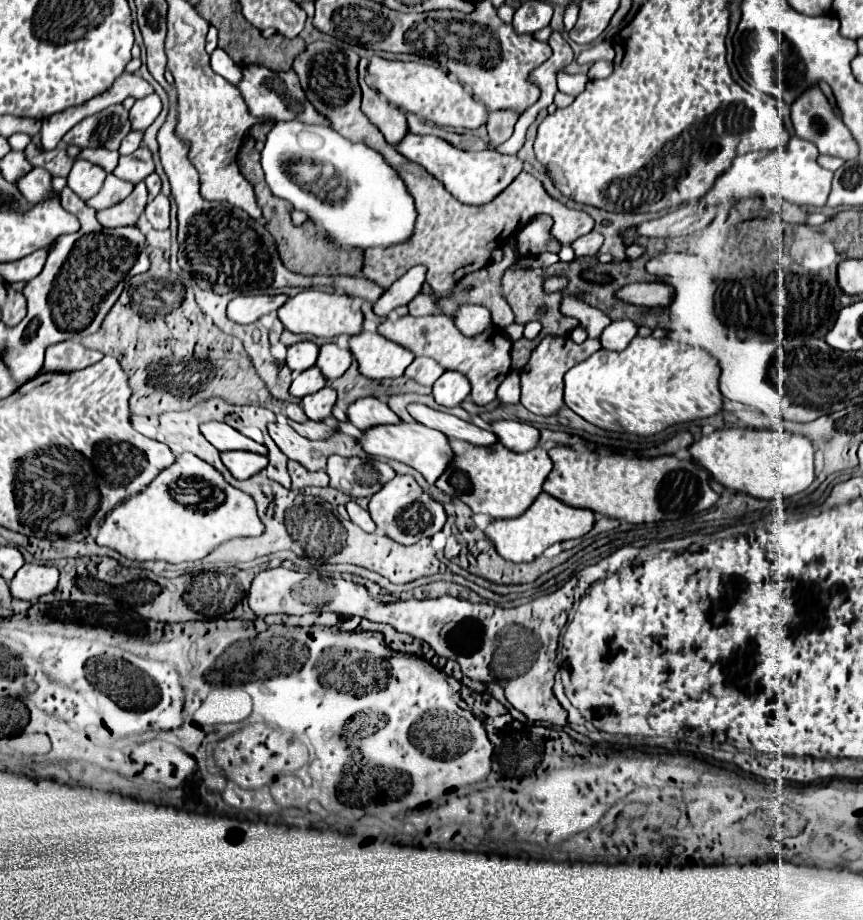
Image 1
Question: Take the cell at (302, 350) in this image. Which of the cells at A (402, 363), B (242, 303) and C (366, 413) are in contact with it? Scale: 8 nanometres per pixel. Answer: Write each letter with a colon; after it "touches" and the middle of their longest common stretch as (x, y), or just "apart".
A: apart
B: apart
C: apart

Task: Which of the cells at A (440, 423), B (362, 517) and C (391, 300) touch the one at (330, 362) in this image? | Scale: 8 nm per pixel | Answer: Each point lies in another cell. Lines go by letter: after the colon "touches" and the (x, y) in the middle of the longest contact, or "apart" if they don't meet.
A: apart
B: apart
C: apart

